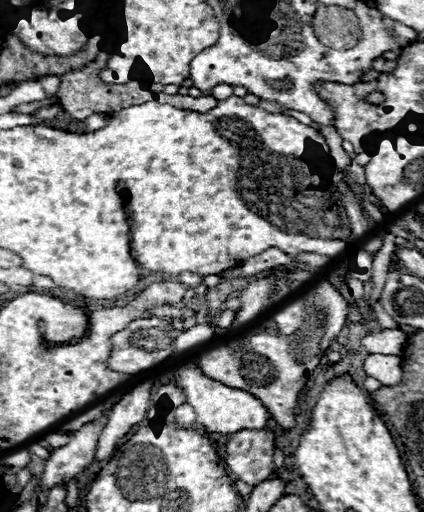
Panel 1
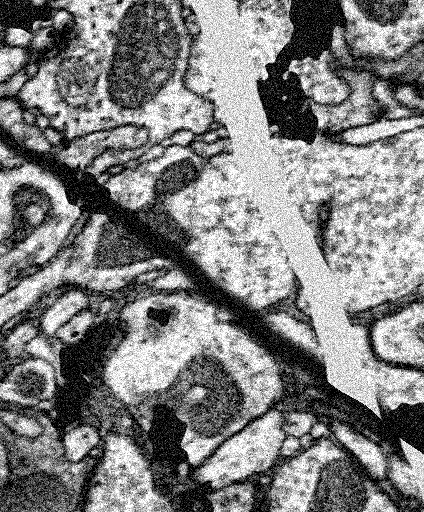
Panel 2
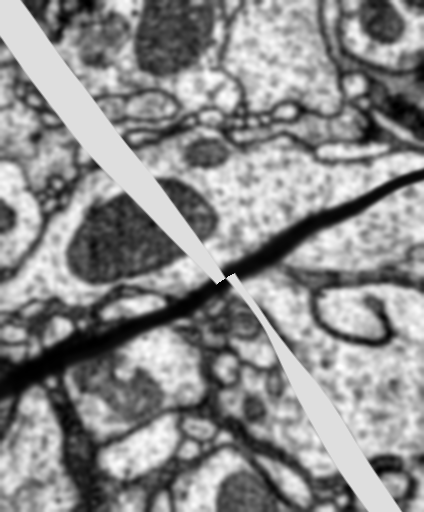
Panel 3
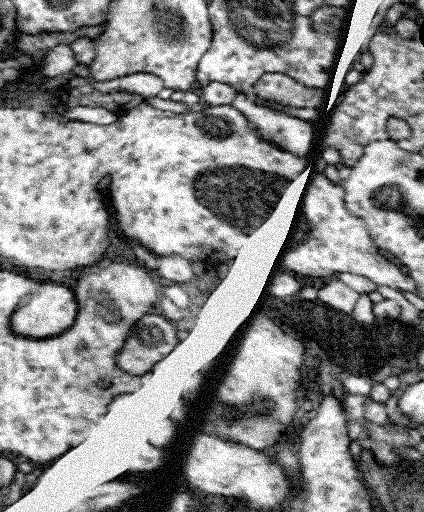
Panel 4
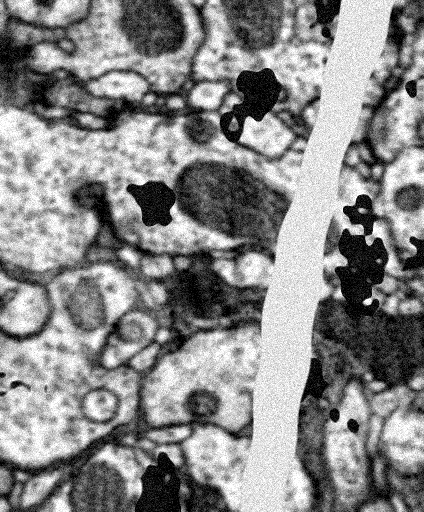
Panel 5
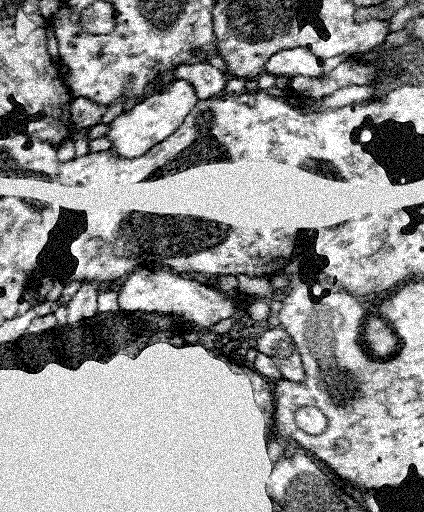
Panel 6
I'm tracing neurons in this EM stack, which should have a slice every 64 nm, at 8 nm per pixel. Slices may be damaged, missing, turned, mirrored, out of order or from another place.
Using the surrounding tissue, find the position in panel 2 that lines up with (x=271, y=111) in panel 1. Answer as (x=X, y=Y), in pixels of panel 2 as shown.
(x=137, y=163)

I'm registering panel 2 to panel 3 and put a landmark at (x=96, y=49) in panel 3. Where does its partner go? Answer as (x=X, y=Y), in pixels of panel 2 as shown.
(x=73, y=82)

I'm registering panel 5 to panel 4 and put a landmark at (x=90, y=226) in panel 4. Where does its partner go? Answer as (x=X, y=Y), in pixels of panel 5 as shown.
(x=77, y=231)

